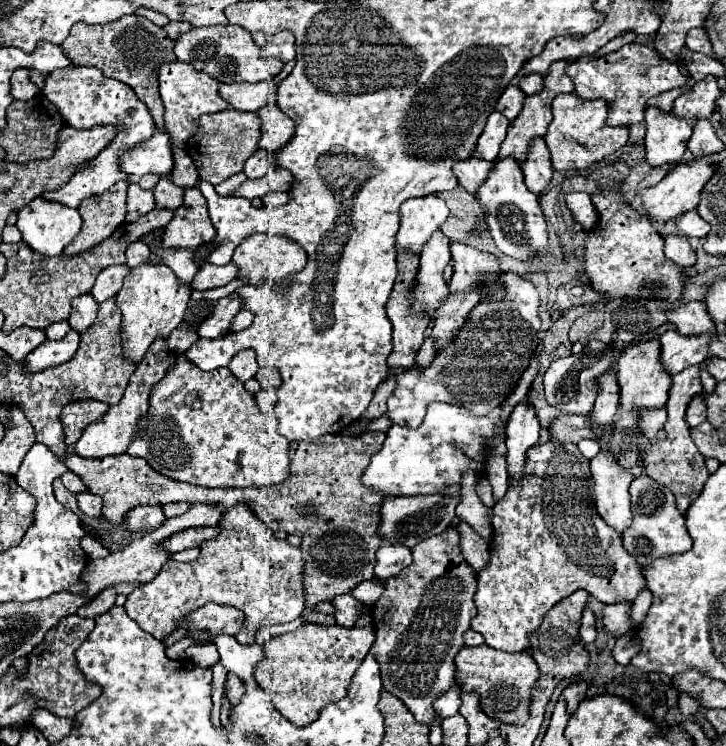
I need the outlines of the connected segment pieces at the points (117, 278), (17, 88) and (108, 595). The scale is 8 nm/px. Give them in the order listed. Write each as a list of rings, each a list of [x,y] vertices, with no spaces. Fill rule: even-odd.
[[[112,265],[112,267],[106,267],[98,279],[96,279],[96,285],[92,287],[92,297],[102,303],[110,297],[116,297],[116,293],[120,291],[122,287],[122,281],[124,277],[130,273],[130,267],[128,265]]]
[[[18,69],[12,73],[12,97],[28,101],[40,93],[40,87],[30,81],[30,69]]]
[[[108,587],[108,589],[104,589],[104,591],[100,591],[98,597],[94,597],[92,603],[82,605],[82,607],[78,609],[78,615],[80,615],[80,617],[96,617],[96,615],[108,611],[108,609],[114,605],[114,601],[116,601],[116,589],[114,589],[114,587]]]

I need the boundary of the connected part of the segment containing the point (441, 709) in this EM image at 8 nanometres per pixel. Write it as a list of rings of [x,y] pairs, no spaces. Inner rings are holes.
[[[450,689],[446,691],[442,697],[438,697],[434,701],[434,709],[440,713],[440,717],[448,717],[448,715],[456,715],[458,713],[458,707],[460,707],[460,693],[456,689]]]

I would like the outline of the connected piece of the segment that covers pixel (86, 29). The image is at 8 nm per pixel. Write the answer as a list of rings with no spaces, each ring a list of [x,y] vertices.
[[[124,15],[122,19],[116,19],[108,25],[86,25],[76,23],[70,29],[70,35],[60,45],[62,51],[68,55],[68,59],[74,65],[94,65],[102,69],[106,77],[118,79],[134,89],[134,93],[146,103],[150,109],[156,127],[164,127],[162,115],[164,105],[158,91],[158,67],[166,61],[176,61],[176,55],[172,53],[174,41],[162,31],[162,27],[154,25],[146,17],[138,15]]]

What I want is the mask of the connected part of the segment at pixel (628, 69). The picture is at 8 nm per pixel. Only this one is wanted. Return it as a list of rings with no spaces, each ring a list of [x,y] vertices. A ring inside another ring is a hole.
[[[630,43],[604,57],[580,57],[566,67],[566,75],[574,81],[576,95],[584,101],[602,99],[608,105],[608,127],[632,127],[642,121],[642,113],[650,97],[656,97],[674,87],[682,87],[686,77],[678,71],[678,65],[658,55],[654,49]]]

